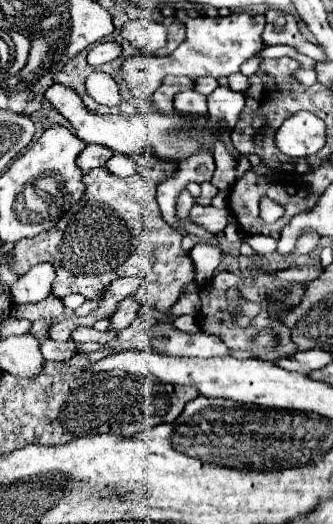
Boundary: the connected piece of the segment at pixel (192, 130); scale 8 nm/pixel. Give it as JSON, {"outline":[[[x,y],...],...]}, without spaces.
{"outline":[[[54,83],[48,91],[46,97],[50,103],[74,125],[76,135],[86,141],[86,143],[98,143],[104,145],[116,153],[132,155],[132,153],[146,153],[150,151],[156,159],[164,159],[170,163],[180,163],[186,161],[190,155],[194,155],[200,149],[214,149],[218,141],[226,141],[226,135],[236,127],[238,117],[246,105],[246,99],[242,93],[236,93],[228,87],[216,87],[208,95],[208,115],[190,115],[190,113],[180,113],[174,111],[174,115],[164,115],[162,111],[154,113],[136,113],[130,117],[122,115],[96,115],[86,111],[82,105],[80,97],[64,85]]]}

